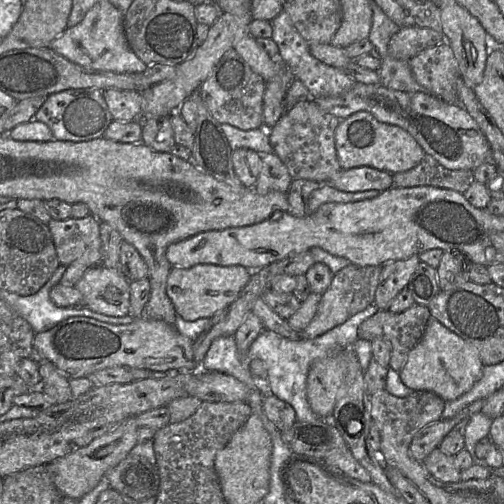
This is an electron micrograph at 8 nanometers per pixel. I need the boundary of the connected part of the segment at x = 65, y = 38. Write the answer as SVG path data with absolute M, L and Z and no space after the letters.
M108 1L93 5L77 25L66 28L55 38L50 48L56 53L87 69L114 73L143 73L148 67L130 48L123 27L123 14Z

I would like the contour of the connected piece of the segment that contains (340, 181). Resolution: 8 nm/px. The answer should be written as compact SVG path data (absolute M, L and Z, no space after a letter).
M360 166L351 169L341 169L327 183L345 192L366 190L383 192L393 187L393 176L386 171L369 166Z

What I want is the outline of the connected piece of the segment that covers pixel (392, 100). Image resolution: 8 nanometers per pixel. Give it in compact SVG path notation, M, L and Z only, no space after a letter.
M356 82L350 90L339 96L313 100L322 110L341 120L356 112L367 111L380 122L401 127L419 143L426 154L447 169L472 171L485 162L492 162L491 146L467 110L461 105L446 103L432 94L398 91L381 84Z

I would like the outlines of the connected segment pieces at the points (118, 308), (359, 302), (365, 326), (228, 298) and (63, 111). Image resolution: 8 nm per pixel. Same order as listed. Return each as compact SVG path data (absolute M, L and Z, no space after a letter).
M101 263L85 271L74 285L82 295L82 304L94 312L121 317L130 306L130 281L119 271Z
M350 264L335 273L331 285L322 295L315 317L301 332L302 338L317 338L374 304L381 270L382 266Z
M418 303L401 313L380 309L360 324L359 338L369 341L382 338L389 341L392 346L389 367L399 372L409 352L423 337L430 317L429 307Z
M198 264L189 269L172 267L167 278L166 293L176 313L186 321L212 318L232 304L251 279L253 271L240 266Z
M96 88L67 89L47 96L30 121L41 121L51 130L54 140L82 142L100 138L113 121L102 91Z

